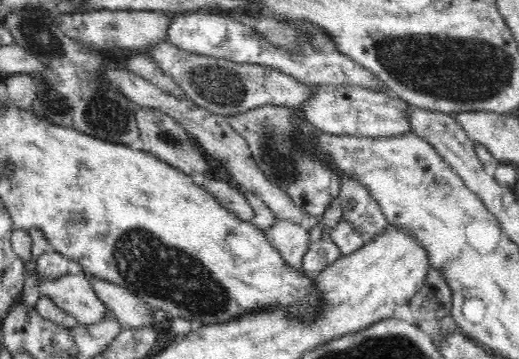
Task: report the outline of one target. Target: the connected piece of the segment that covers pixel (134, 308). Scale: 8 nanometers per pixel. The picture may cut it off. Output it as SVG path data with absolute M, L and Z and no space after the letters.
M86 275L96 295L120 322L121 329L149 328L156 324L153 321L152 308L130 290Z

